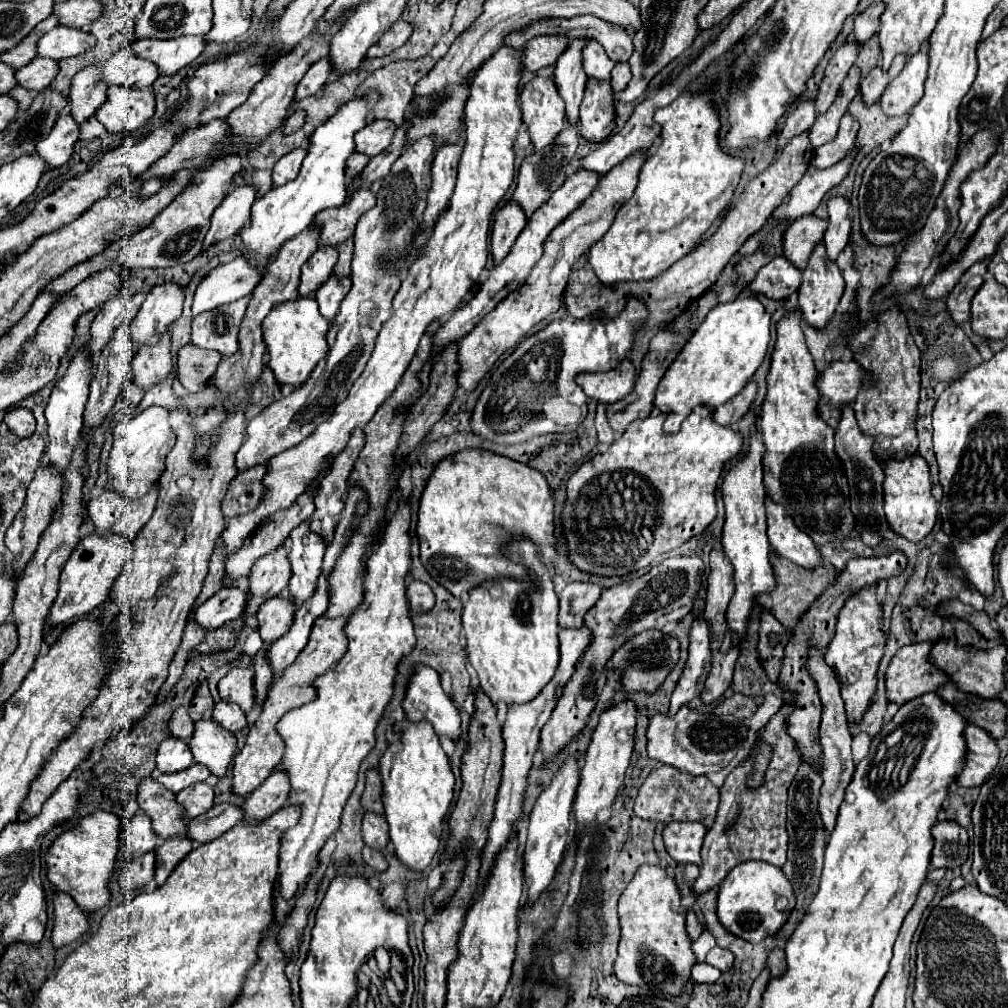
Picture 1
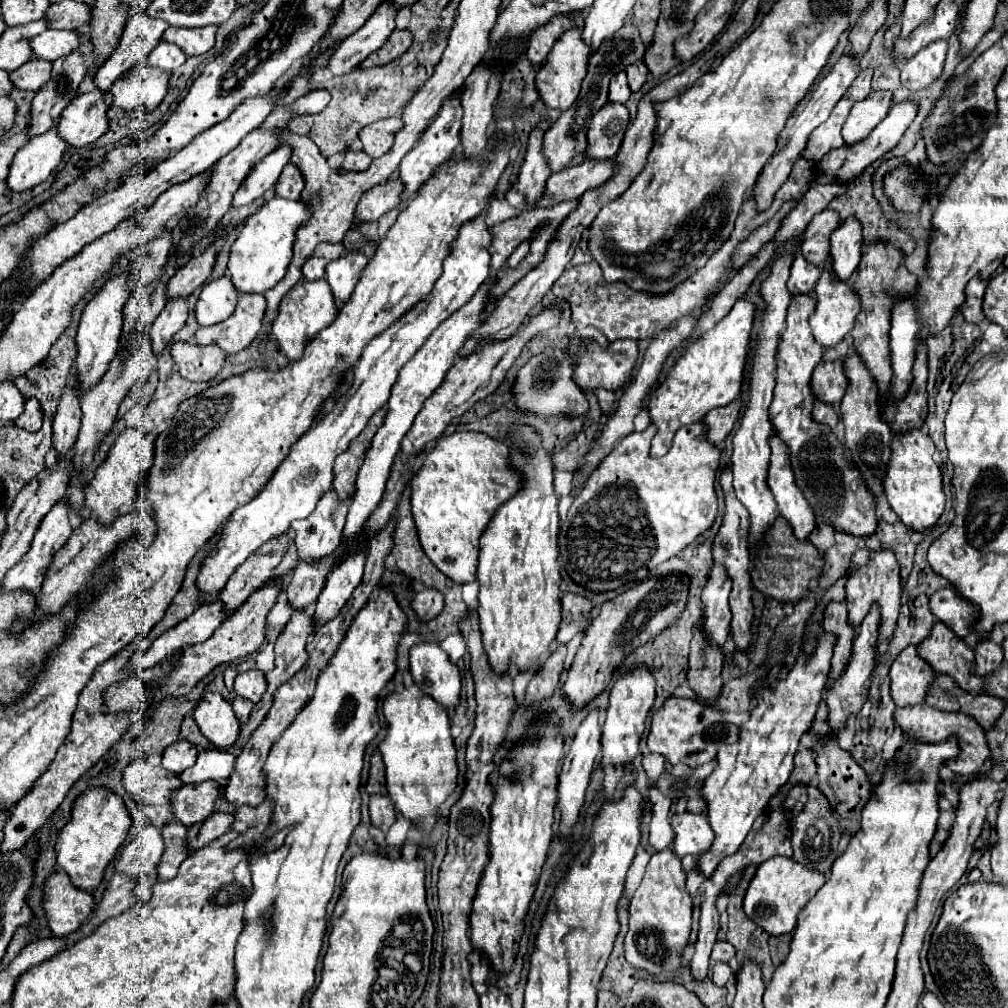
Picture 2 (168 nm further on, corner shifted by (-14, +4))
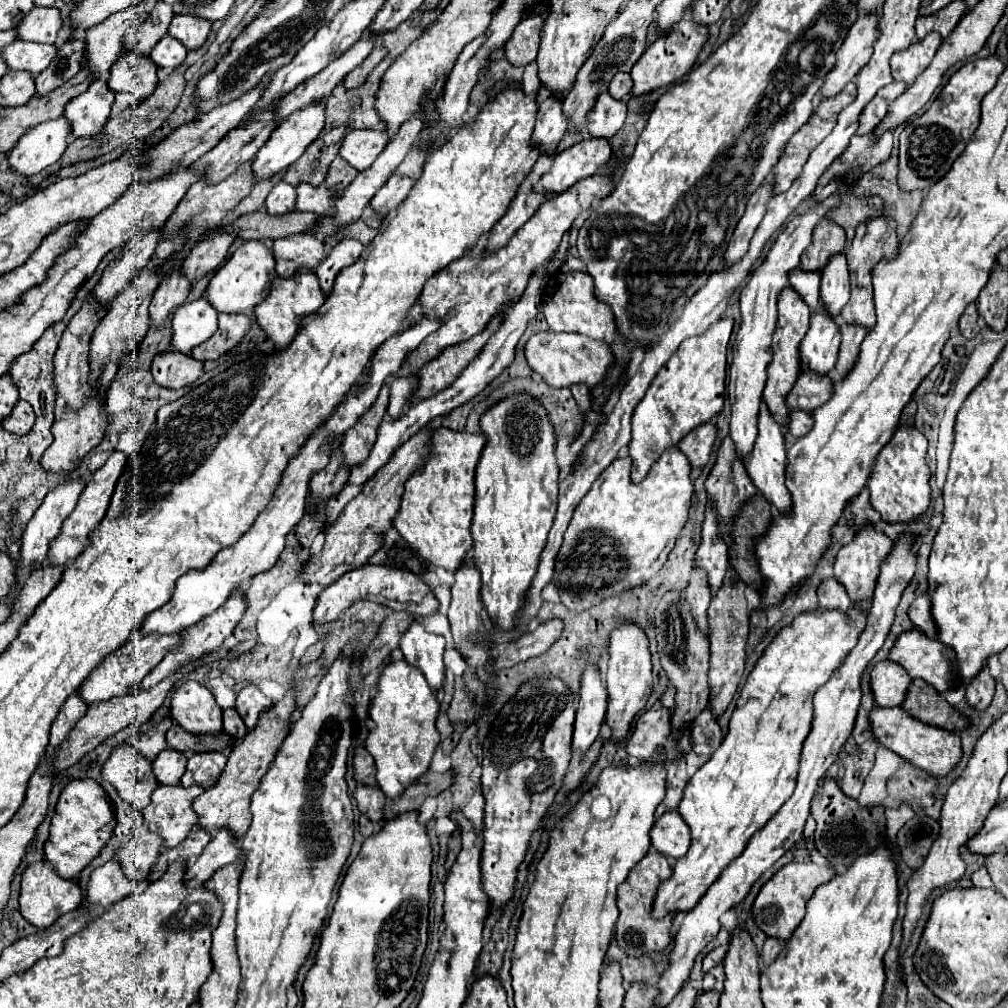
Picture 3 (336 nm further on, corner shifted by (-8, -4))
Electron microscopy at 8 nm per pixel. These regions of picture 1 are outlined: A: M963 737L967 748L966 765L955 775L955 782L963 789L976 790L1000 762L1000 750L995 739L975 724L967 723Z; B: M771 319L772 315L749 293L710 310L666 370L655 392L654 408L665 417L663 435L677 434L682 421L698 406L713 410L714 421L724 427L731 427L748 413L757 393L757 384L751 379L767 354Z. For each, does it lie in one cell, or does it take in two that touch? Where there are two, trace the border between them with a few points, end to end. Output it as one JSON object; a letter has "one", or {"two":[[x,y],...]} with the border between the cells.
{"A":"one","B":{"two":[[750,380],[739,392],[713,411]]}}

